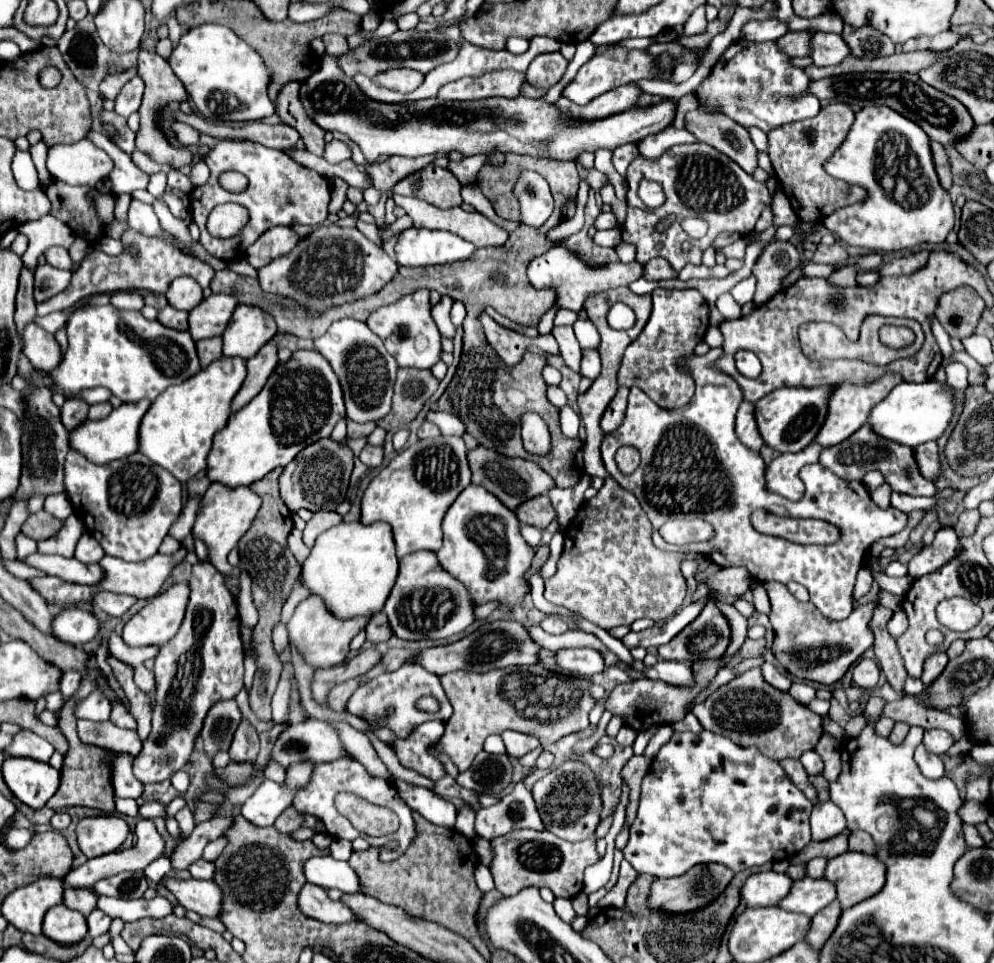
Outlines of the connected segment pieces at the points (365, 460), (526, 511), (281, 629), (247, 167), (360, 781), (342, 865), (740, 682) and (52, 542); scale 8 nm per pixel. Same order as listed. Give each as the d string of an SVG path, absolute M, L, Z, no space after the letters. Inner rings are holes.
M363 447L361 455L359 455L361 463L367 467L379 467L383 461L383 447Z
M543 495L541 499L531 499L529 503L521 505L515 513L521 523L527 523L527 525L533 525L539 529L545 529L557 517L547 495Z
M279 623L273 631L273 647L275 647L275 653L279 655L281 651L285 651L285 647L289 645L289 633L287 633L287 627L283 623Z
M221 139L205 157L207 167L211 169L211 177L205 185L195 187L189 195L191 199L191 217L201 229L201 245L221 261L231 261L237 257L243 257L247 247L257 241L259 235L263 235L267 229L277 225L311 225L319 227L327 219L327 205L331 201L331 183L329 179L321 177L317 171L307 169L299 163L295 163L289 155L277 149L269 149L261 143L249 141L249 139ZM225 169L237 169L249 179L249 189L243 193L231 193L225 191L219 185L219 175ZM219 203L239 203L249 209L249 235L235 235L229 239L211 237L205 223L211 213L211 209Z
M341 759L341 761L333 761L333 763L323 763L321 767L315 767L313 769L313 775L311 775L311 781L301 787L297 793L295 793L295 799L293 799L293 807L299 811L299 813L309 813L309 815L317 815L331 837L335 839L347 839L347 841L353 841L357 837L365 837L369 841L371 847L377 847L379 849L379 859L381 861L393 861L397 859L401 853L405 853L405 849L409 847L409 843L413 841L413 813L411 813L411 807L399 797L395 785L391 785L389 781L385 779L379 779L379 777L373 777L359 761L347 761L347 759ZM341 791L351 791L375 805L381 805L381 807L387 807L391 811L395 811L399 817L400 826L397 833L393 835L385 835L385 837L365 837L365 835L359 835L359 831L349 823L349 819L345 819L333 805L333 799L337 793ZM389 841L397 841L397 849L391 851L391 849L383 849Z
M331 855L327 857L311 857L305 863L305 875L309 883L321 885L323 889L341 889L343 893L361 893L361 879L359 875L349 867L347 861L337 861Z
M759 667L749 669L733 681L721 685L703 703L693 707L693 715L699 719L703 729L725 735L741 747L755 745L761 753L769 755L769 759L777 761L787 757L799 759L803 751L817 745L823 733L821 715L813 713L807 705L797 703L789 693L771 687L763 679Z
M71 515L69 521L65 519L63 529L45 541L37 543L37 551L43 555L61 555L61 557L73 557L75 545L83 533L83 523L77 519L77 515Z

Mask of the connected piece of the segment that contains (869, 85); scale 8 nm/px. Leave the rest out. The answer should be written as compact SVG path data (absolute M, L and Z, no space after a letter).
M849 73L827 77L809 83L809 93L815 95L819 101L837 101L851 107L871 107L871 105L887 105L897 113L905 115L907 119L915 121L931 139L943 145L957 145L973 131L975 123L963 103L957 99L933 89L917 75L911 73Z

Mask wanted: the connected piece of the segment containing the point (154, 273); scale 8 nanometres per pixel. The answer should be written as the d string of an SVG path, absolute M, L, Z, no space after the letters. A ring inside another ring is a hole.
M129 229L123 235L125 247L127 247L129 241L137 243L139 259L131 257L127 251L123 251L117 257L109 257L109 255L97 251L97 249L91 251L81 261L81 267L73 273L71 285L65 291L61 291L59 295L55 295L53 299L49 299L45 303L39 303L37 305L37 315L49 315L53 311L69 311L81 299L85 299L89 295L97 295L97 293L115 293L115 291L125 291L125 289L145 289L145 291L151 291L151 293L165 293L169 283L175 277L181 277L181 275L191 275L203 289L207 289L213 275L215 275L215 271L207 263L203 263L203 261L199 261L191 255L185 255L183 251L179 251L177 247L167 243L163 237L147 237L147 235L141 235L133 229ZM95 273L99 273L99 281L95 277Z

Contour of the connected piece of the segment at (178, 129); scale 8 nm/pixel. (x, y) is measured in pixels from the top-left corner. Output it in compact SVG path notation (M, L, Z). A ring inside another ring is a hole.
M171 123L171 133L175 135L175 141L185 147L199 143L199 131L195 131L185 123Z

